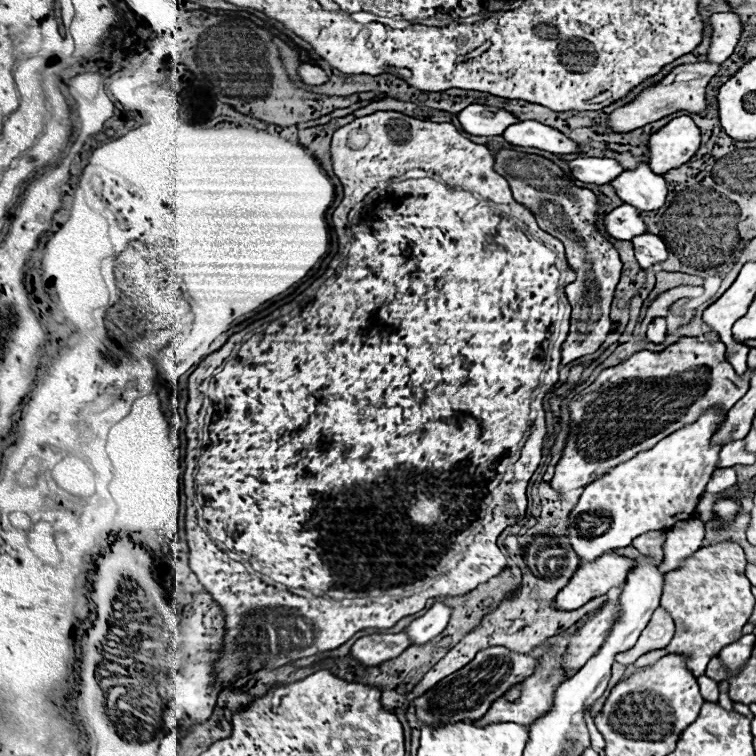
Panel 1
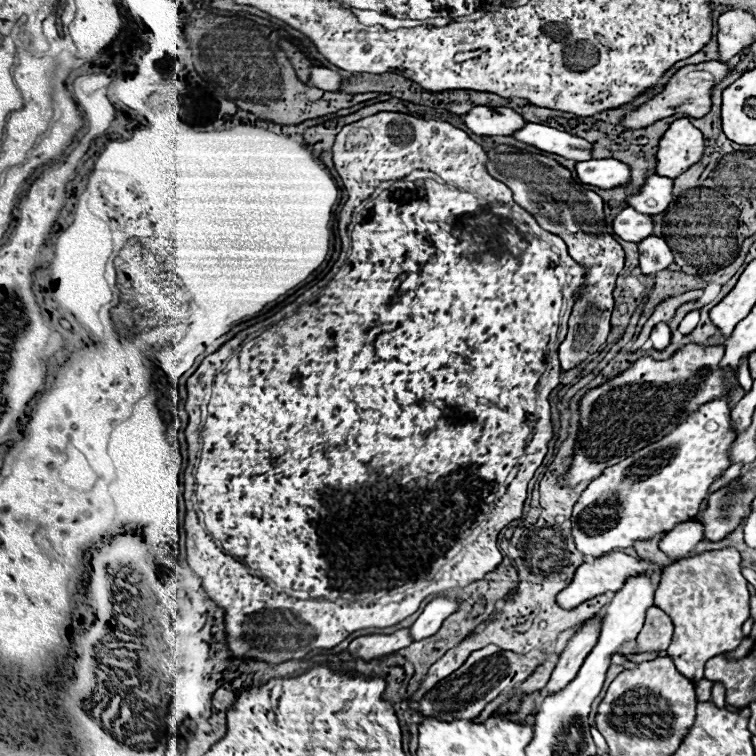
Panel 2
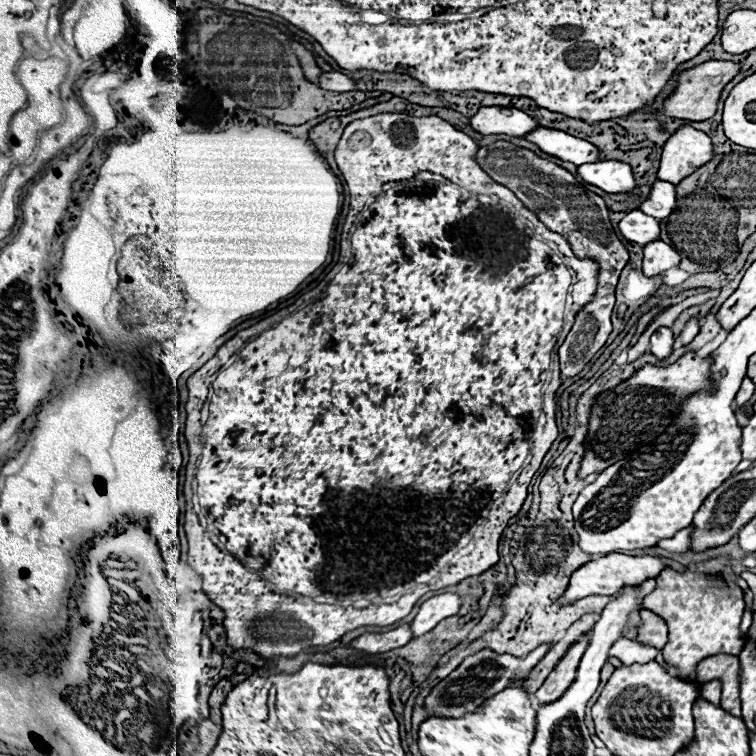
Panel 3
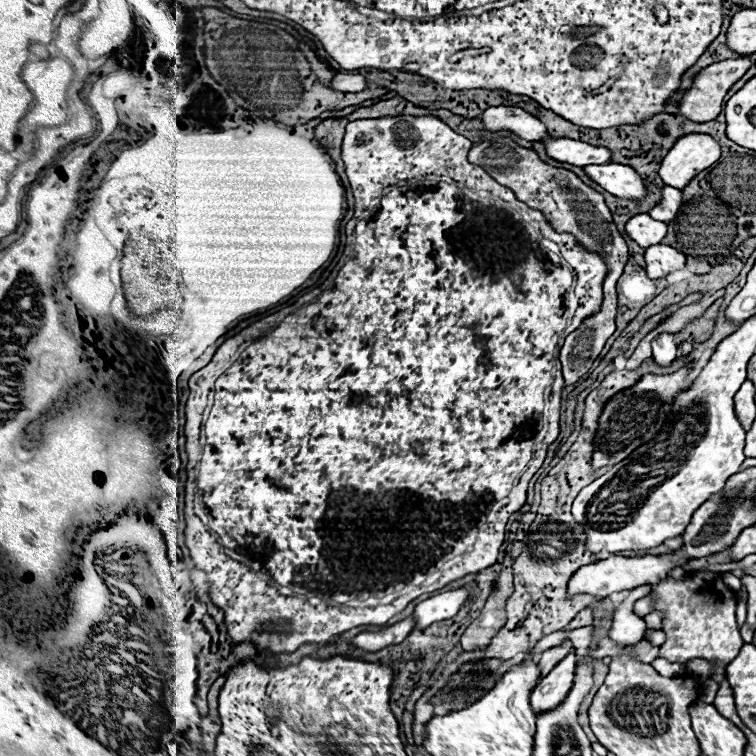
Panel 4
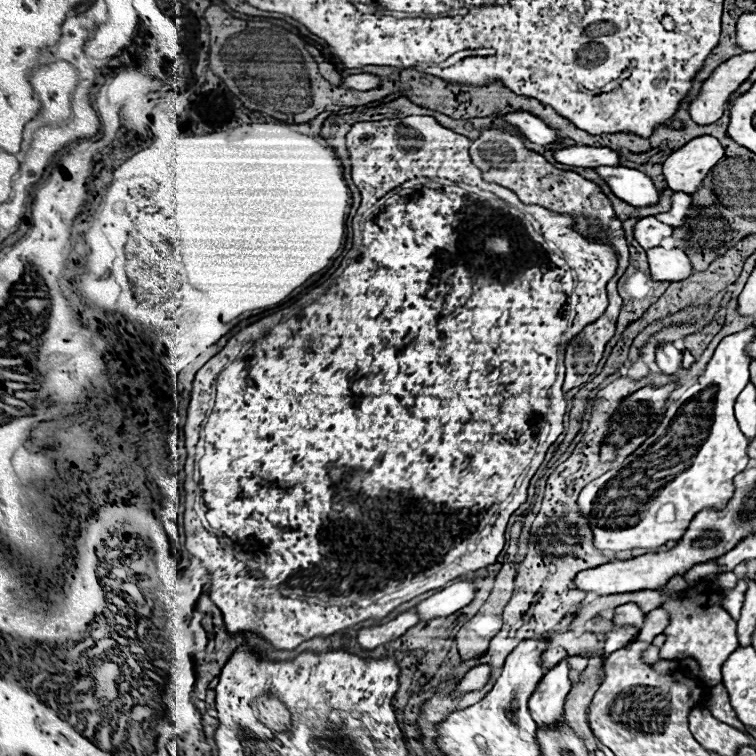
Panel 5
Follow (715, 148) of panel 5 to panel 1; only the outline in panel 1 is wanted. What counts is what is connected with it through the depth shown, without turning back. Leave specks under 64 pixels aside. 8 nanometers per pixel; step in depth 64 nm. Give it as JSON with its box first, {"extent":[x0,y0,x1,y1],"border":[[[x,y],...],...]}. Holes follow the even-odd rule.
{"extent":[648,116,700,174],"border":[[[678,116],[648,138],[650,168],[664,174],[688,162],[700,146],[700,130],[690,116]]]}

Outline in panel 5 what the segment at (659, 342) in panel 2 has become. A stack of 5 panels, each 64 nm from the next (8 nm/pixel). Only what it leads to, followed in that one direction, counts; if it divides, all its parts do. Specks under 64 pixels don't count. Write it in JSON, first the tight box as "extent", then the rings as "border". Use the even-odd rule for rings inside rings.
{"extent":[656,342,682,374],"border":[[[672,342],[656,346],[656,364],[664,374],[674,374],[682,366],[682,352]]]}

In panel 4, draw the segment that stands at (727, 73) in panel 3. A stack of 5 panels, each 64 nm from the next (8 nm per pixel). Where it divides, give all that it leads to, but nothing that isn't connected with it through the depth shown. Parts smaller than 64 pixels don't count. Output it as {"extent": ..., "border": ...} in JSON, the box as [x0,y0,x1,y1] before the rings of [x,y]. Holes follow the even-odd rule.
{"extent":[678,58,750,122],"border":[[[748,58],[738,60],[722,60],[702,68],[694,78],[692,86],[682,92],[678,102],[678,114],[692,122],[710,122],[722,110],[722,100],[730,86],[742,78],[742,74],[750,68]]]}

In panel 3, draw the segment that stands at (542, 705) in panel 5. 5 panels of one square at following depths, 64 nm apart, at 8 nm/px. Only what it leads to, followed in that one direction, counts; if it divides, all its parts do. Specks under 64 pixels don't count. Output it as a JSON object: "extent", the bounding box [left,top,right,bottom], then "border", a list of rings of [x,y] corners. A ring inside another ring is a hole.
{"extent":[536,637,589,704],"border":[[[582,637],[570,646],[570,650],[562,656],[562,660],[556,664],[556,668],[550,672],[546,682],[536,692],[536,698],[540,704],[554,702],[556,698],[560,698],[564,694],[564,690],[568,690],[568,686],[574,682],[576,668],[578,668],[580,658],[582,658],[589,643],[588,637]]]}

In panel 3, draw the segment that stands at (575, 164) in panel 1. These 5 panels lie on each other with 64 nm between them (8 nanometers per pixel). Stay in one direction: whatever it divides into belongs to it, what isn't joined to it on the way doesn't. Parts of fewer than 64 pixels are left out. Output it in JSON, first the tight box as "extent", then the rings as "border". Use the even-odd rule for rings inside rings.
{"extent":[578,160,636,194],"border":[[[600,160],[592,164],[580,164],[578,176],[582,176],[584,182],[602,188],[608,194],[628,192],[636,186],[632,168],[618,160]]]}

